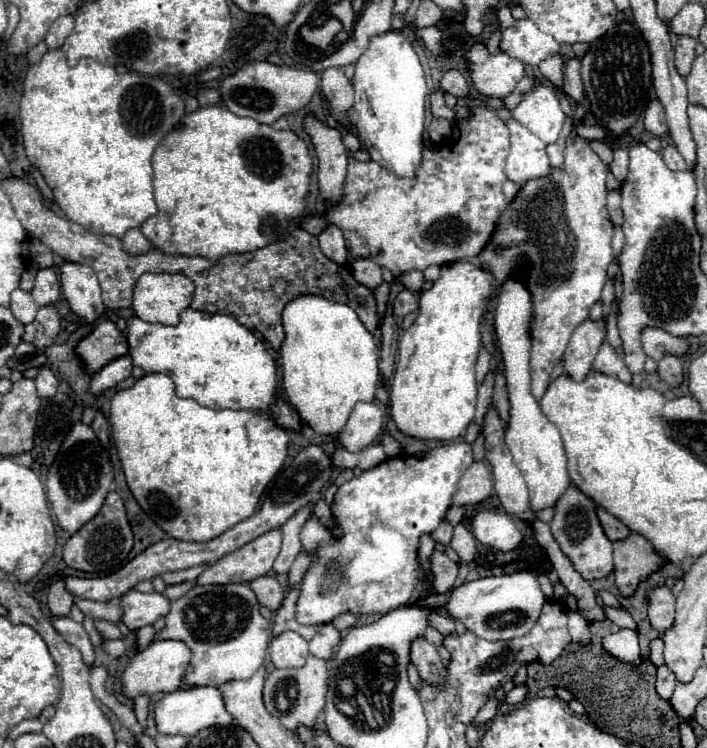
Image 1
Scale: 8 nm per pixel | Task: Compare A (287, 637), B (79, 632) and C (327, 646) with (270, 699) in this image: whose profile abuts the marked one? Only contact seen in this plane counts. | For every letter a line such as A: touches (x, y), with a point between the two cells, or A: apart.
A: touches (291, 667)
B: apart
C: touches (319, 657)

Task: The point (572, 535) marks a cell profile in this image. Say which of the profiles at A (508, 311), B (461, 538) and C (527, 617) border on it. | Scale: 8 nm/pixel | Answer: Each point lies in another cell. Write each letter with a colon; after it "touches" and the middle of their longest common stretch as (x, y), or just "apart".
A: touches (562, 495)
B: apart
C: apart

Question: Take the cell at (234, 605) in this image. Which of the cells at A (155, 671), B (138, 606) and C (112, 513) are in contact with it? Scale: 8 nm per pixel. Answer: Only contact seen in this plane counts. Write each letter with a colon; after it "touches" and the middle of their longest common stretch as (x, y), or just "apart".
A: touches (188, 649)
B: touches (168, 608)
C: apart

